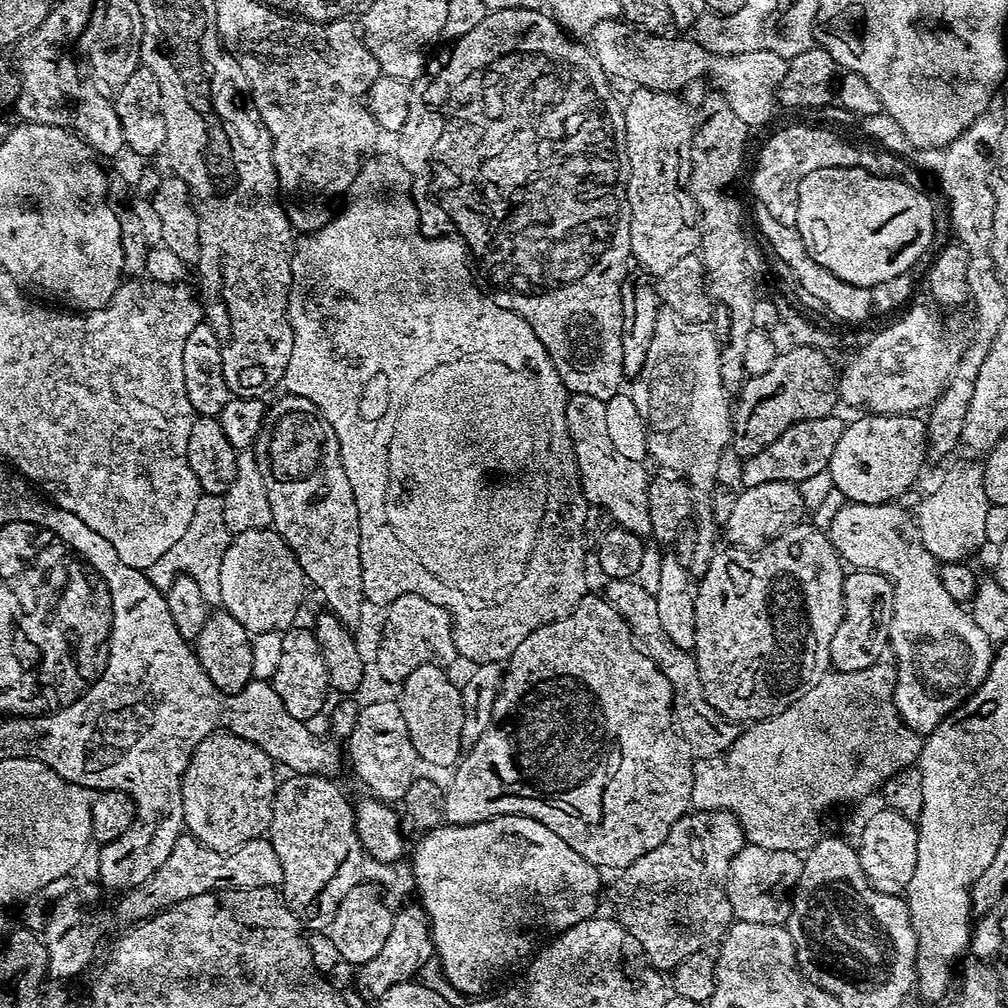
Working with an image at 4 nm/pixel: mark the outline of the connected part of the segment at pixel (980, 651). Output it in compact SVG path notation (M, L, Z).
M847 501L836 514L828 529L829 536L831 538L832 545L835 546L836 551L840 554L841 559L853 569L859 570L862 568L870 570L879 570L884 573L889 580L893 583L893 599L890 606L890 613L888 619L888 640L889 640L889 651L893 652L893 661L896 663L896 680L893 684L892 691L892 706L893 709L897 710L901 720L914 732L921 734L921 736L927 736L933 732L941 721L947 719L954 709L958 705L964 703L973 692L979 688L985 680L986 674L989 672L989 668L992 665L993 658L995 656L995 645L991 638L991 633L982 630L971 614L971 611L962 605L959 601L956 601L951 597L950 593L946 591L946 586L942 584L939 573L939 561L936 556L930 554L926 550L924 543L922 542L919 521L917 517L904 507L899 505L898 502L888 501L886 503L856 503L853 501Z

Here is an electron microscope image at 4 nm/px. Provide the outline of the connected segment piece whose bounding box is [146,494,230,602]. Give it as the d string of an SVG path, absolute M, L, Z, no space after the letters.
M201 495L198 506L194 506L194 518L190 518L190 527L184 531L182 538L146 570L150 582L155 588L167 590L173 578L181 574L194 578L198 590L202 590L205 601L216 602L220 599L220 571L222 554L226 554L230 533L224 517L224 502L221 497Z

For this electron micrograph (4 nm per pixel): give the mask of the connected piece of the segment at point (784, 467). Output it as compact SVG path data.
M829 414L799 420L791 424L782 435L770 442L760 452L747 457L744 464L744 488L758 486L762 482L776 482L778 480L791 480L799 482L813 477L820 470L828 469L830 458L834 454L834 446L838 446L838 438L844 433L845 417Z

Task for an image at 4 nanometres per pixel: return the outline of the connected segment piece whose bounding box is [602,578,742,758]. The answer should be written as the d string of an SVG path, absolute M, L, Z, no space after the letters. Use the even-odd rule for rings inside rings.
M639 579L608 580L602 595L609 600L627 620L632 635L642 645L645 652L656 661L656 665L666 674L666 678L672 687L672 720L680 732L680 737L686 742L693 757L718 756L731 746L740 737L742 728L739 723L725 720L706 702L704 691L698 678L696 658L692 652L682 650L678 645L668 639L668 635L662 630L662 622L658 619L658 602L651 591L648 592L639 584Z

